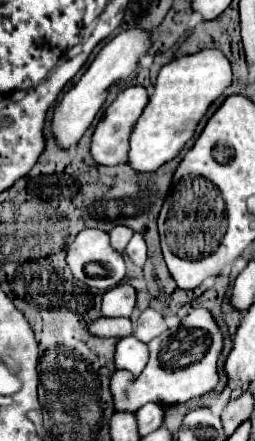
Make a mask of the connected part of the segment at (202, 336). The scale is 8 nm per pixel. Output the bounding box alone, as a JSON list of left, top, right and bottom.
[112,307,224,411]

